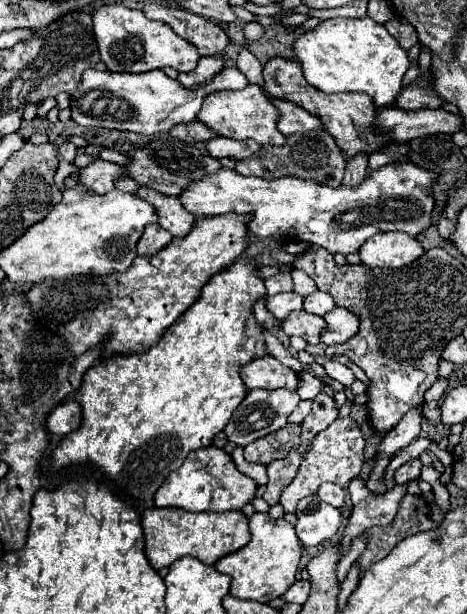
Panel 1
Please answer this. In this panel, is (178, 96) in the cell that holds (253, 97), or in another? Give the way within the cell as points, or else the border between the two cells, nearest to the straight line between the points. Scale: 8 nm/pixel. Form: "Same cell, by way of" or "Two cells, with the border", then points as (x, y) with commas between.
Two cells, with the border (197, 120), (196, 115), (200, 112), (206, 95), (216, 91), (245, 89), (250, 84)

